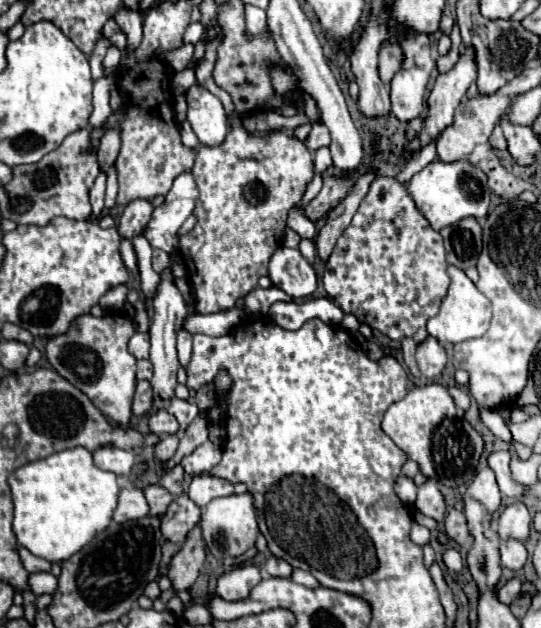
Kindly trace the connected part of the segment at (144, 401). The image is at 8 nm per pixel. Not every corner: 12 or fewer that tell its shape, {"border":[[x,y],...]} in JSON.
{"border":[[148,380],[136,386],[132,412],[146,414],[152,408],[152,388]]}

